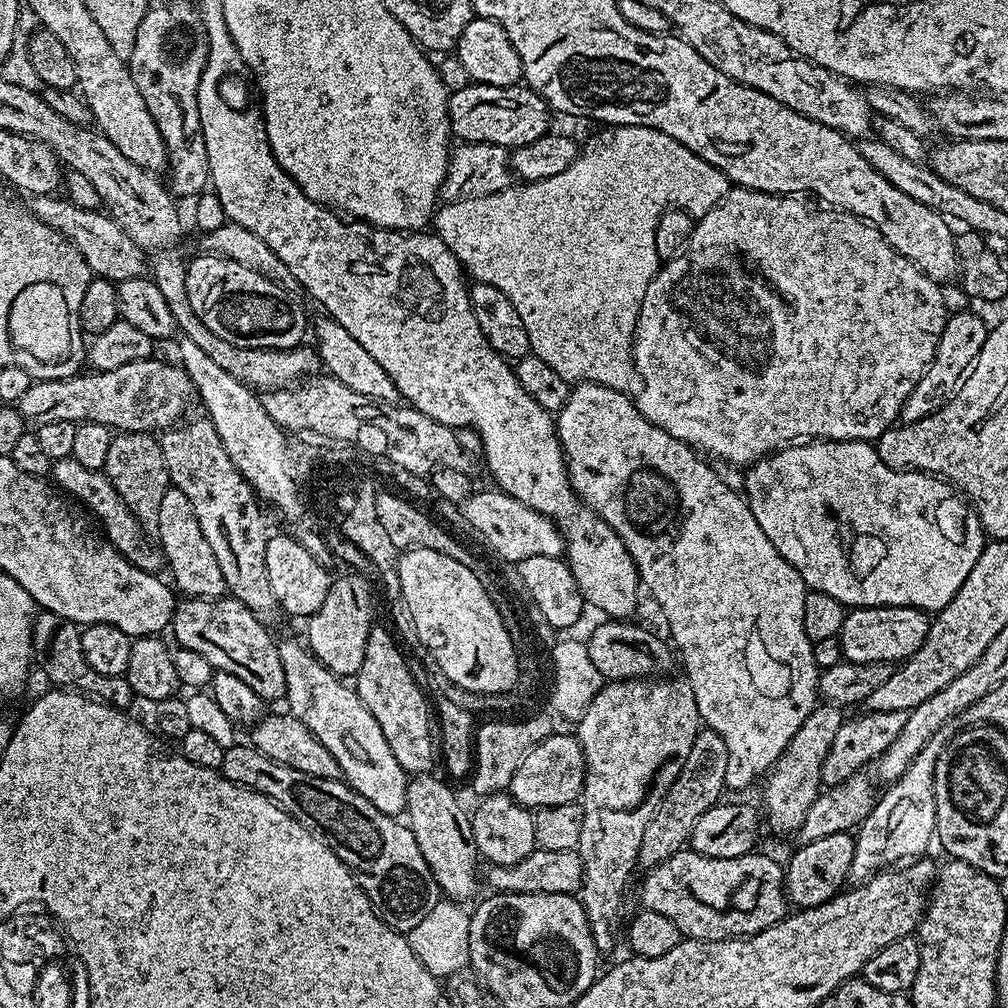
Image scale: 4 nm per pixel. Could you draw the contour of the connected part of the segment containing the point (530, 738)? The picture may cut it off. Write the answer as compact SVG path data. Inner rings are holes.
M528 716L525 720L492 718L489 724L481 723L477 727L476 755L470 777L472 792L476 795L476 798L494 796L508 789L514 778L514 770L518 770L518 766L522 766L526 754L535 750L546 737L553 735L553 717L548 716Z

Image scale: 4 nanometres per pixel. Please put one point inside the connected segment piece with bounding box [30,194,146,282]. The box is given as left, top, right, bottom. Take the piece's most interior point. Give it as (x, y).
(110, 254)

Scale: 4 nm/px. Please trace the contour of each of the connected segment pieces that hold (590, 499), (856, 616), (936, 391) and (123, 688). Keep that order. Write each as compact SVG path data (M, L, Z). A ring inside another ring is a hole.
M583 382L577 383L575 387L568 393L568 401L566 406L562 406L562 410L555 417L556 433L560 439L560 445L564 451L564 462L568 465L568 477L572 483L572 488L576 491L577 496L592 509L596 515L602 517L613 530L618 534L618 538L622 538L622 542L626 546L626 550L630 554L630 558L636 564L636 573L640 575L640 583L646 589L650 595L656 599L656 604L660 607L660 612L664 615L664 620L668 623L668 632L672 635L670 637L671 643L674 645L675 651L678 653L678 660L684 663L683 675L687 677L690 682L690 686L694 690L694 702L698 702L698 714L702 721L704 728L714 730L722 738L722 742L726 746L726 766L724 767L724 788L730 790L730 788L748 788L756 779L759 781L761 777L765 775L771 769L772 765L776 763L778 757L780 757L788 743L790 738L794 738L794 734L798 734L798 726L802 726L802 722L806 722L806 718L810 718L810 714L817 706L818 693L820 691L820 669L815 664L813 641L806 634L806 626L802 622L802 606L806 602L806 585L803 580L800 579L798 570L794 570L794 566L790 566L790 562L786 562L786 558L782 558L782 554L778 554L774 550L774 542L770 542L770 538L766 538L766 534L762 534L762 528L758 526L758 521L754 519L754 514L750 510L747 499L739 492L729 492L725 489L724 485L719 483L712 469L711 463L707 459L704 460L692 460L693 453L686 450L686 446L681 443L680 440L673 436L668 436L666 430L662 430L658 426L654 426L647 420L641 412L636 411L636 401L629 393L624 390L616 388L608 388L603 384L585 384Z
M886 606L885 608L854 608L845 615L838 637L840 654L850 662L886 662L895 665L913 656L922 646L928 633L929 613L910 606Z
M953 311L949 315L946 326L942 330L942 338L938 342L938 350L934 354L930 366L922 374L918 386L914 386L914 390L910 390L910 394L902 406L898 417L901 425L913 424L934 414L954 395L957 388L960 387L961 380L968 375L972 365L976 363L989 331L989 325L987 323L984 325L983 318L976 312Z
M43 610L37 611L32 621L32 651L38 668L40 664L45 678L50 682L49 685L73 692L82 692L94 700L101 700L102 703L112 708L131 709L134 693L128 684L127 675L98 674L98 670L94 670L90 662L86 662L86 654L82 654L81 631L81 625L64 620L58 614Z

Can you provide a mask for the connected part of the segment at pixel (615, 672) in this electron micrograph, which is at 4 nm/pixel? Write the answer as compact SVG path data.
M602 620L587 637L587 654L600 676L609 680L647 679L665 675L674 664L671 645L628 620Z

